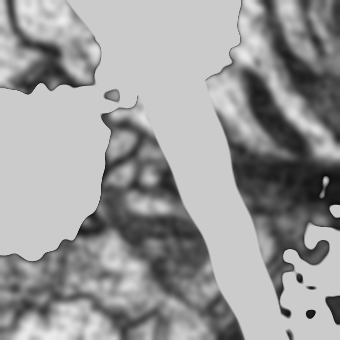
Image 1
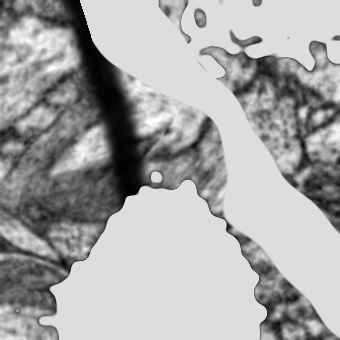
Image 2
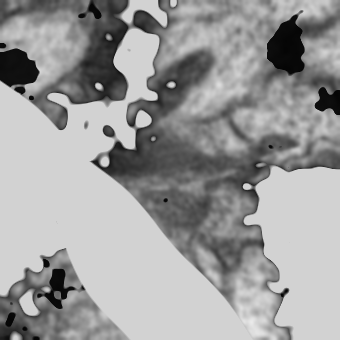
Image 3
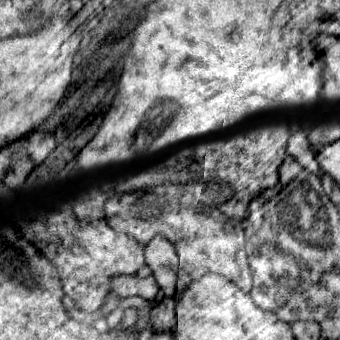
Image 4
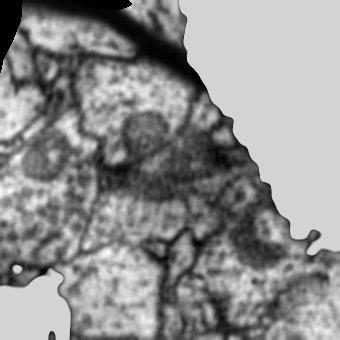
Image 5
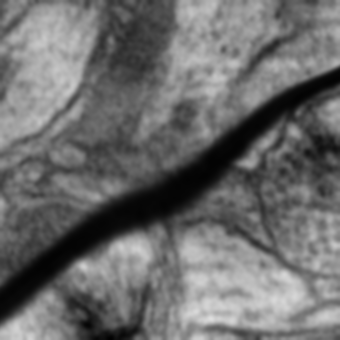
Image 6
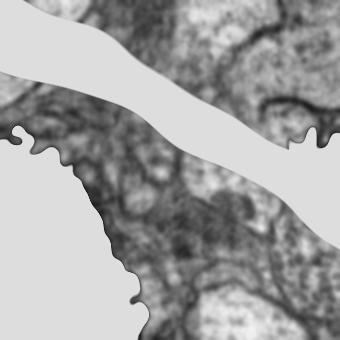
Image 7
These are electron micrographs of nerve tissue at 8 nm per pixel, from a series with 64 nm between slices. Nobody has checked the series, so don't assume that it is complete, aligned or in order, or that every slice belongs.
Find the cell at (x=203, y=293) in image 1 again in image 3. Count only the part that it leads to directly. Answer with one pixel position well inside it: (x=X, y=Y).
(x=218, y=213)

